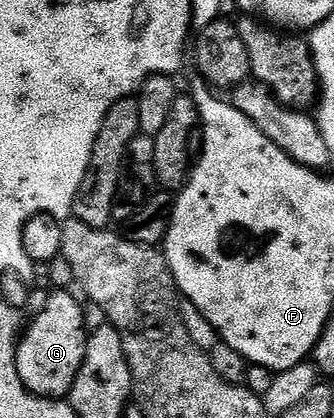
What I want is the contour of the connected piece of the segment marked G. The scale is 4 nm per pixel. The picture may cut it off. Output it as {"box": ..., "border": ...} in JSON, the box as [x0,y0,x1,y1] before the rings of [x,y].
{"box":[17,291,89,401],"border":[[[53,291],[33,322],[20,334],[17,343],[17,366],[23,387],[47,401],[68,398],[71,387],[83,367],[89,333],[85,328],[85,311],[69,291]]]}

